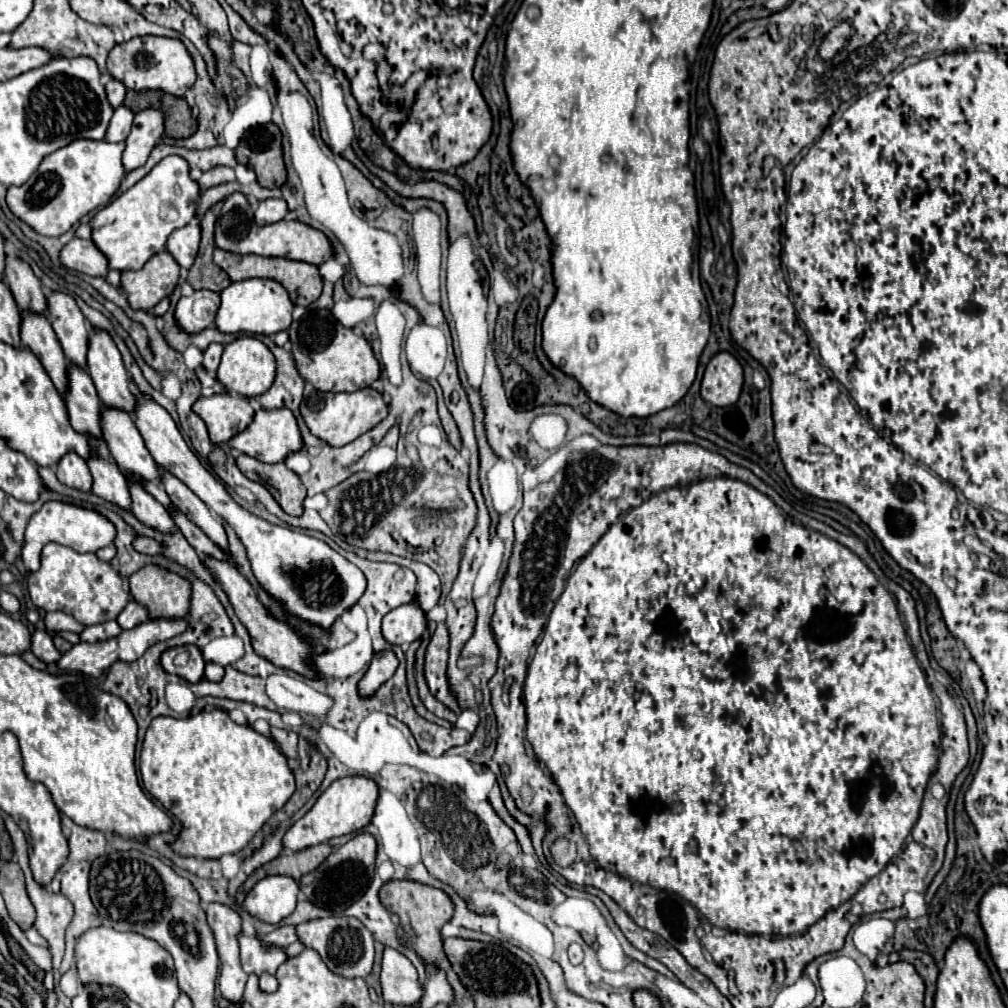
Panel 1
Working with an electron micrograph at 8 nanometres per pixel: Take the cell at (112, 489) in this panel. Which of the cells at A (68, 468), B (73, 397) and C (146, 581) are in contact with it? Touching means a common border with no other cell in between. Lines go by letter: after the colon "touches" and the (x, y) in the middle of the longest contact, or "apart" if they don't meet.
A: touches (91, 475)
B: touches (94, 438)
C: apart

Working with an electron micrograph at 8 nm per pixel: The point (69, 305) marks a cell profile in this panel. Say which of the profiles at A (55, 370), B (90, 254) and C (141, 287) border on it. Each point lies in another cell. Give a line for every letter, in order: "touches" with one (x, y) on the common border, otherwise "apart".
A: touches (57, 339)
B: apart
C: apart

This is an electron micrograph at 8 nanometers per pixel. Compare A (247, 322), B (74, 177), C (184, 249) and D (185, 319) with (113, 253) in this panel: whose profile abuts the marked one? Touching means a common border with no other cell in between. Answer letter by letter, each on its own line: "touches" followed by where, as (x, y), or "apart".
A: apart
B: touches (103, 206)
C: touches (176, 230)
D: apart

